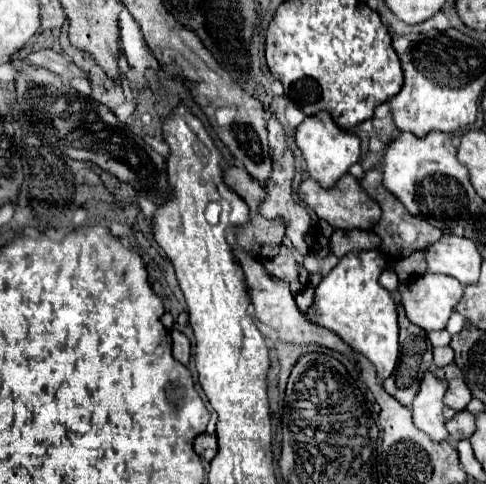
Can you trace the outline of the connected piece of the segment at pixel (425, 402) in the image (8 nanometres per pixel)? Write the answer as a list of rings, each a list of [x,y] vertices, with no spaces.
[[[426,372],[420,380],[420,390],[412,402],[412,414],[414,414],[414,424],[426,432],[434,442],[446,440],[446,428],[444,428],[444,392],[448,382],[442,378],[436,378],[434,372]]]

